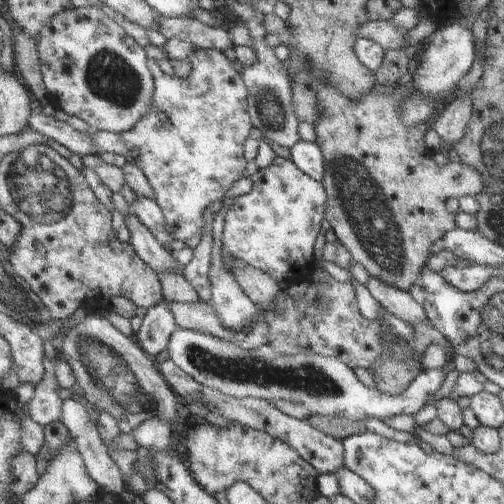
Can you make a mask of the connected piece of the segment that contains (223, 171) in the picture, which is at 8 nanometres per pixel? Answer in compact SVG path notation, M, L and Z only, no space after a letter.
M197 47L197 50L191 50L185 60L189 63L190 73L180 78L165 74L156 59L149 59L149 68L152 68L156 80L151 112L127 132L94 131L91 140L99 154L120 154L126 162L133 162L143 170L153 186L157 204L163 210L165 222L169 226L167 230L171 230L175 240L185 242L185 246L192 249L203 236L201 214L207 204L215 198L221 198L235 180L246 176L247 162L239 162L239 146L249 136L252 124L247 111L248 89L245 88L244 77L231 68L231 61L222 52Z

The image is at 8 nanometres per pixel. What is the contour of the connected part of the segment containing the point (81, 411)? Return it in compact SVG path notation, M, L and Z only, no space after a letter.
M64 400L61 422L64 422L75 440L89 476L101 486L105 494L119 497L120 493L126 490L124 478L119 466L107 454L107 446L101 440L95 422L89 418L87 408L78 401Z

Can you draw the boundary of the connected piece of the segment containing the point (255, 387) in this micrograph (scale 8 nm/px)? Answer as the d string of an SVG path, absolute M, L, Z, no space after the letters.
M179 329L171 337L168 346L169 357L181 370L185 371L187 376L195 379L202 387L211 390L217 390L225 396L233 396L235 398L257 398L263 399L268 403L271 400L288 400L291 404L299 404L303 406L309 414L323 417L338 416L343 420L359 420L363 418L377 418L377 420L385 420L391 416L399 416L399 414L412 414L420 410L425 404L432 403L430 397L434 395L445 378L442 368L423 369L413 380L407 385L405 392L401 396L389 396L376 390L376 388L367 388L363 386L355 377L355 373L351 368L347 368L343 362L337 358L319 356L316 354L296 354L287 356L287 354L279 354L275 350L271 350L269 346L263 345L259 348L242 349L236 343L225 342L225 340L217 340L213 336L195 332L195 330Z

